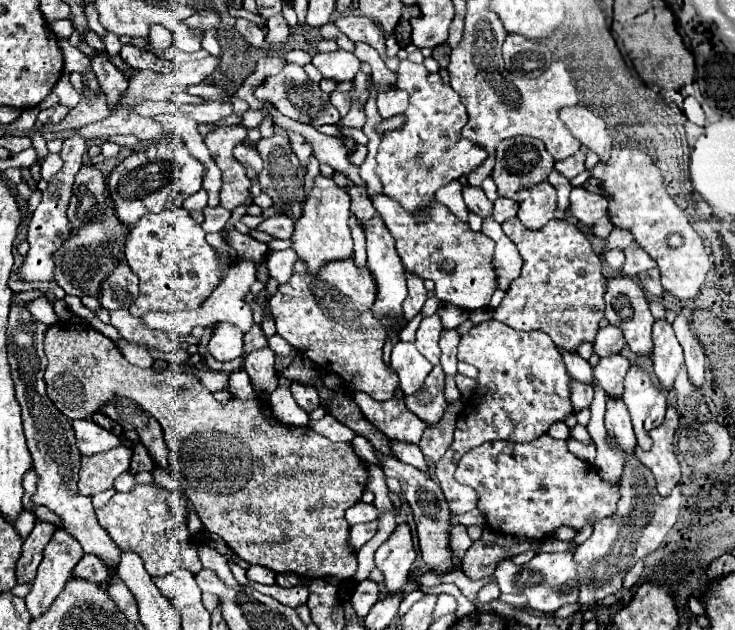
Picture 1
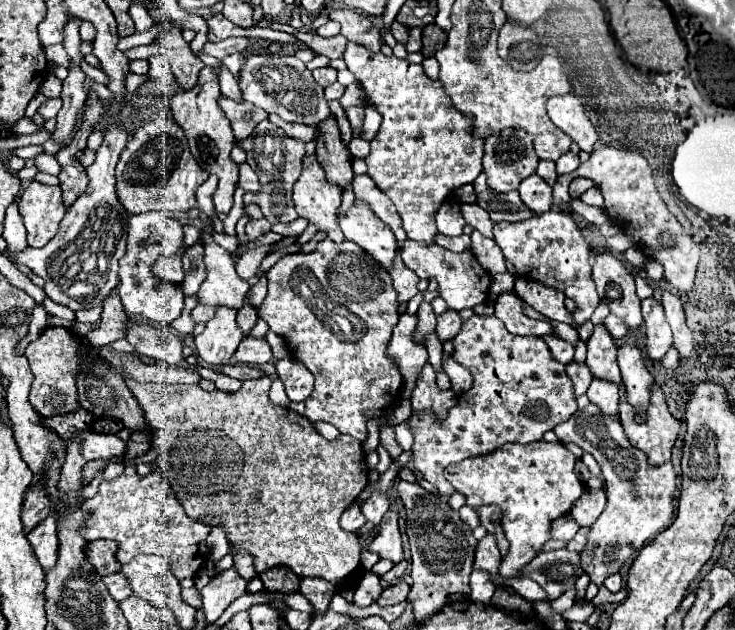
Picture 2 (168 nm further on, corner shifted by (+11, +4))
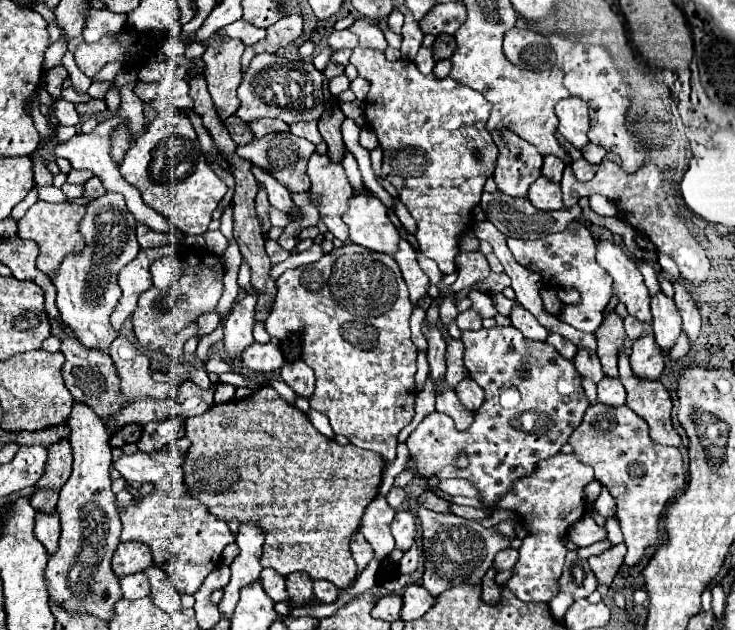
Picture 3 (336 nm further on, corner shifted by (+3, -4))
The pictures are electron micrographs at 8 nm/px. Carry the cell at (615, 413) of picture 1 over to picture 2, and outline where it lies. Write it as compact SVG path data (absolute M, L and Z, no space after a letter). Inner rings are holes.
M595 378L587 390L587 396L593 404L597 404L603 412L609 412L609 416L617 416L619 414L619 386L611 384L607 380L599 380Z

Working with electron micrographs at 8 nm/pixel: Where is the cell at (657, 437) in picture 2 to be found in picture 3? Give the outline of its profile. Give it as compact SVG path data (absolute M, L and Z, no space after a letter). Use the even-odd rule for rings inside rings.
M619 354L619 380L627 390L627 406L649 424L653 442L667 446L681 446L681 436L671 424L671 396L657 380L639 380L633 376L629 356Z

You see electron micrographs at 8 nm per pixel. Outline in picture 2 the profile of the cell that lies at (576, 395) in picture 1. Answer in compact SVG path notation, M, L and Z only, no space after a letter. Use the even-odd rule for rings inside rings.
M573 360L573 362L567 366L567 374L569 374L569 378L573 380L575 394L577 394L577 396L585 394L587 388L589 388L589 384L591 384L591 380L593 380L593 374L591 374L589 366L587 366L587 364L577 364L577 362Z

